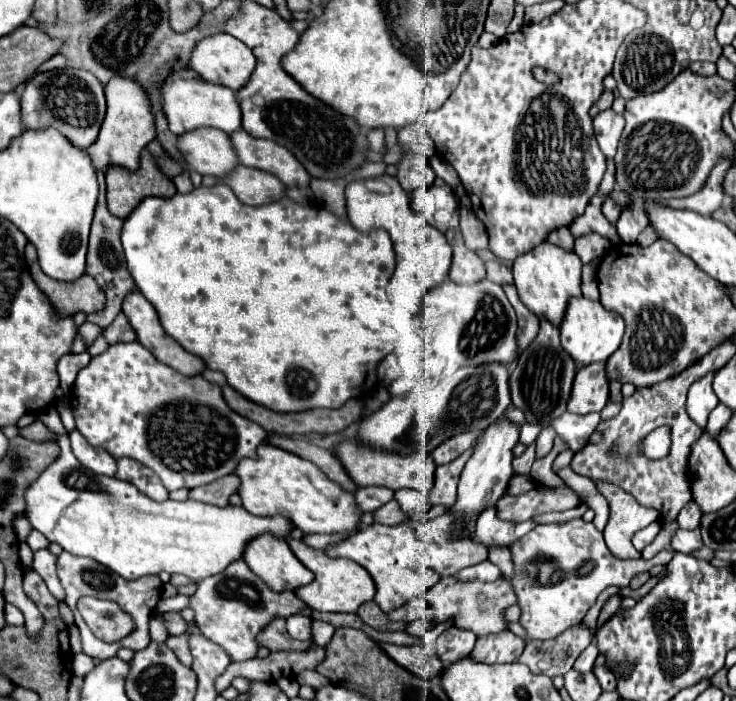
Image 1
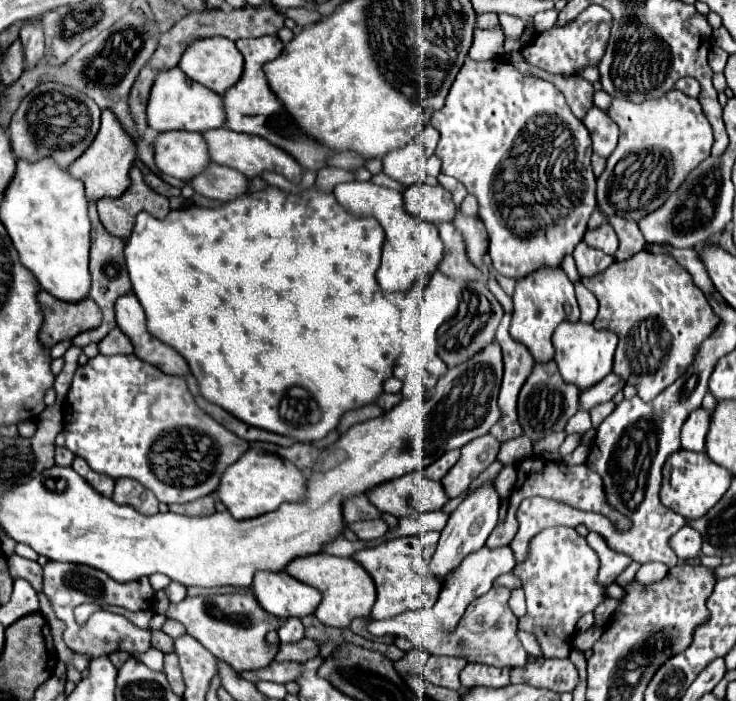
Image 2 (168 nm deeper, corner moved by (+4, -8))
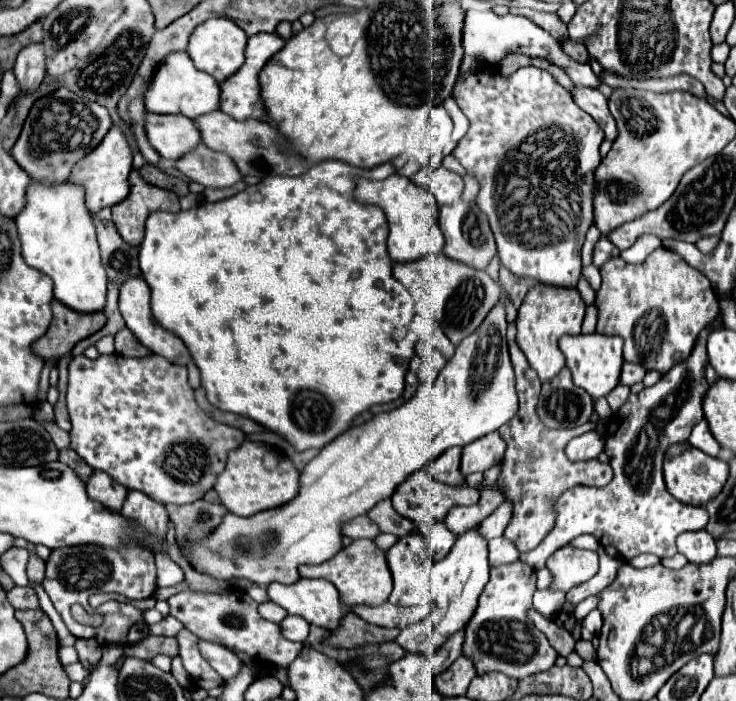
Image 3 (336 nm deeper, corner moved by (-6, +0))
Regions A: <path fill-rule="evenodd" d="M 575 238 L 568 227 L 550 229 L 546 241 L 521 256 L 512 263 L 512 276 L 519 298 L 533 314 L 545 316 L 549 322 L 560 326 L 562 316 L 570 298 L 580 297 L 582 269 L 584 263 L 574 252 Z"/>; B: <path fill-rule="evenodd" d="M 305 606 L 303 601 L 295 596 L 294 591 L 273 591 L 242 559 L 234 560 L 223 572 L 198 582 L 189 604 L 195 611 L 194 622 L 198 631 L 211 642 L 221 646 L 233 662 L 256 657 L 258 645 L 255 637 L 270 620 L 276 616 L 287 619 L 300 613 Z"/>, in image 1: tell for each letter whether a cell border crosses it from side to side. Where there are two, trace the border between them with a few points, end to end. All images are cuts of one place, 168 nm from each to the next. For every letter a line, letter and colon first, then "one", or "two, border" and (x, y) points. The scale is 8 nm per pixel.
A: two, border (546, 241), (548, 240), (560, 247), (573, 251)
B: one

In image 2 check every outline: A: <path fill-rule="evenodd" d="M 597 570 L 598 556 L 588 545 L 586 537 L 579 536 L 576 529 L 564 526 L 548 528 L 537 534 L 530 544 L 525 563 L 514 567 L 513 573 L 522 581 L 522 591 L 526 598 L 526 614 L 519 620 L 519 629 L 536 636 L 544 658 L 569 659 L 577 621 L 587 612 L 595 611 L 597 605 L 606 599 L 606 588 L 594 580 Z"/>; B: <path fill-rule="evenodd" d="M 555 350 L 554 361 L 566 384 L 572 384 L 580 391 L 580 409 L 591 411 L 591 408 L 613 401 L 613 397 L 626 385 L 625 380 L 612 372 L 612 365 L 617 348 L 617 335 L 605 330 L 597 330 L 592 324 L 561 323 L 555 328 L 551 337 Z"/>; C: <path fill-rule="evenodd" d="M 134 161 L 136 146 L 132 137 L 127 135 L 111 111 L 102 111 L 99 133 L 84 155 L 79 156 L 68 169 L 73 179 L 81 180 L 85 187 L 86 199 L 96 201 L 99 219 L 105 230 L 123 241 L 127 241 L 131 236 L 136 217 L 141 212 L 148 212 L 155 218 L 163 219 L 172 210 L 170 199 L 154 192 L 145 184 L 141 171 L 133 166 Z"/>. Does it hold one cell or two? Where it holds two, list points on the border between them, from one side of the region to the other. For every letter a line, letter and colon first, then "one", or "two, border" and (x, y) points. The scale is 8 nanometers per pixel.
A: one
B: two, border (611, 370), (599, 382), (586, 390), (580, 391)
C: two, border (133, 166), (128, 171), (129, 183), (121, 195), (113, 198), (102, 197), (96, 201)

